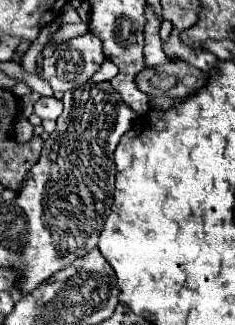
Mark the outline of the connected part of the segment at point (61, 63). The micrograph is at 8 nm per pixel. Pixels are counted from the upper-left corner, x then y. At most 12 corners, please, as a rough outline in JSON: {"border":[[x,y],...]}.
{"border":[[85,33],[43,59],[55,91],[87,83],[105,61],[101,39]]}

